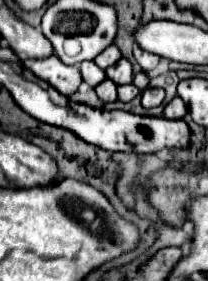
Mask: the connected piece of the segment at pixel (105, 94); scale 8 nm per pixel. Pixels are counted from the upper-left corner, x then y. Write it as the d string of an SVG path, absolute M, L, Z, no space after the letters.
M107 78L103 80L97 88L97 96L103 100L103 102L115 102L117 100L117 86Z

